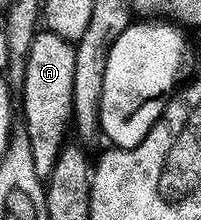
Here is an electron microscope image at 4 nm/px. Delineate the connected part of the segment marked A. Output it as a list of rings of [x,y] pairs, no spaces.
[[[41,30],[34,35],[33,45],[25,59],[25,81],[19,94],[19,108],[25,111],[23,123],[27,130],[27,138],[31,142],[31,158],[35,158],[38,172],[48,174],[66,143],[65,131],[71,128],[73,118],[73,87],[75,86],[75,47],[70,41],[59,38],[59,34]]]

